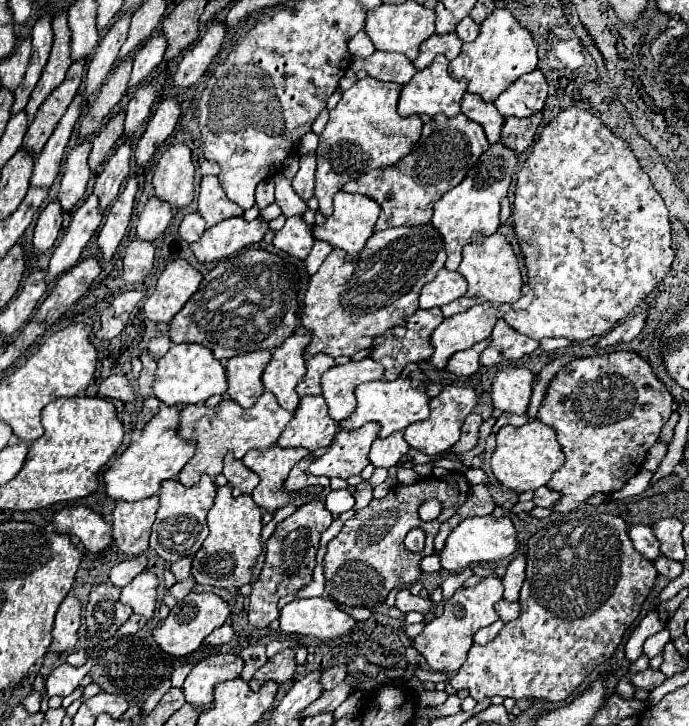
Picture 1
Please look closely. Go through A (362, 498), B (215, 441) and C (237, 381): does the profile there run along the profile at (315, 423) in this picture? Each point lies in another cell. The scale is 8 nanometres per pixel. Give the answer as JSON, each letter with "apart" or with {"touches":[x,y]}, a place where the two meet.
{"A":"apart","B":{"touches":[285,427]},"C":"apart"}

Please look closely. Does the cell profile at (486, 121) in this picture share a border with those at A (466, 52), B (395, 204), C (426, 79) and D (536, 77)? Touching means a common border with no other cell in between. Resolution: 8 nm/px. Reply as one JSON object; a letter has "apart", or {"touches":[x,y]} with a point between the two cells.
{"A":{"touches":[481,97]},"B":{"touches":[478,123]},"C":{"touches":[461,101]},"D":{"touches":[498,110]}}

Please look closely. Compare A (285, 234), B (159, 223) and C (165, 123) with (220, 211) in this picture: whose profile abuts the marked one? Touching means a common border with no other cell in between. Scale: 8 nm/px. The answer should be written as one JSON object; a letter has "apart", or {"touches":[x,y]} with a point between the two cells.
{"A":"apart","B":"apart","C":"apart"}

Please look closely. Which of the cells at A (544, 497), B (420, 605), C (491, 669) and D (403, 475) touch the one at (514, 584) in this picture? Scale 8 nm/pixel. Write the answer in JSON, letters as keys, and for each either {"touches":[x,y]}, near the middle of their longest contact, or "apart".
{"A":"apart","B":"apart","C":{"touches":[524,579]},"D":"apart"}

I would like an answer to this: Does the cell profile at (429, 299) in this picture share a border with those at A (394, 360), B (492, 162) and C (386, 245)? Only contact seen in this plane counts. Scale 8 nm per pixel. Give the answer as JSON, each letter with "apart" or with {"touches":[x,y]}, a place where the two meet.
{"A":{"touches":[429,307]},"B":{"touches":[450,269]},"C":{"touches":[424,286]}}

